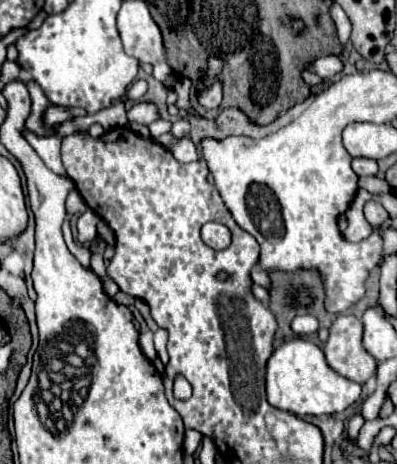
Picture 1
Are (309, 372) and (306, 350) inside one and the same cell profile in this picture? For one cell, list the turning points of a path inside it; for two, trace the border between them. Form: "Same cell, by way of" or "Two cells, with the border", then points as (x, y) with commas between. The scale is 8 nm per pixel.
Same cell, by way of (302, 362)

